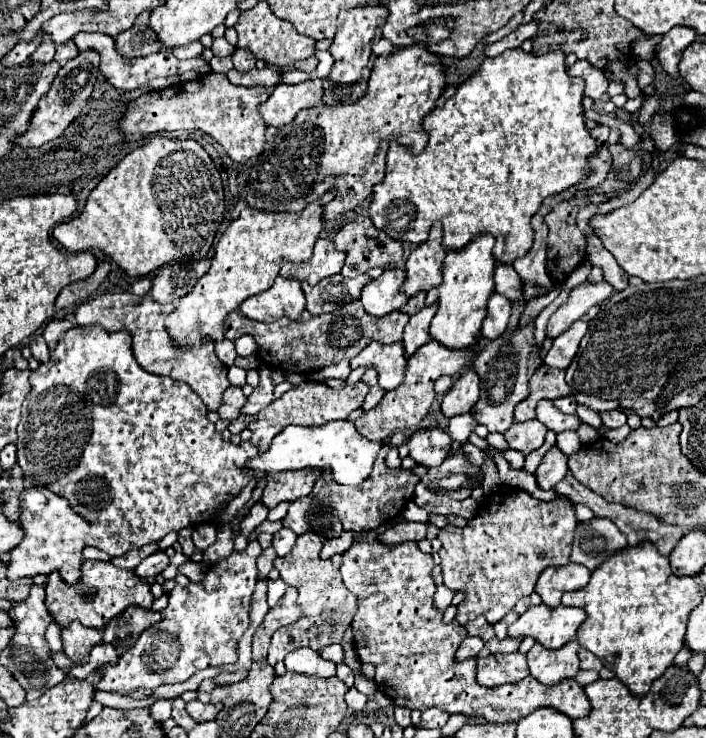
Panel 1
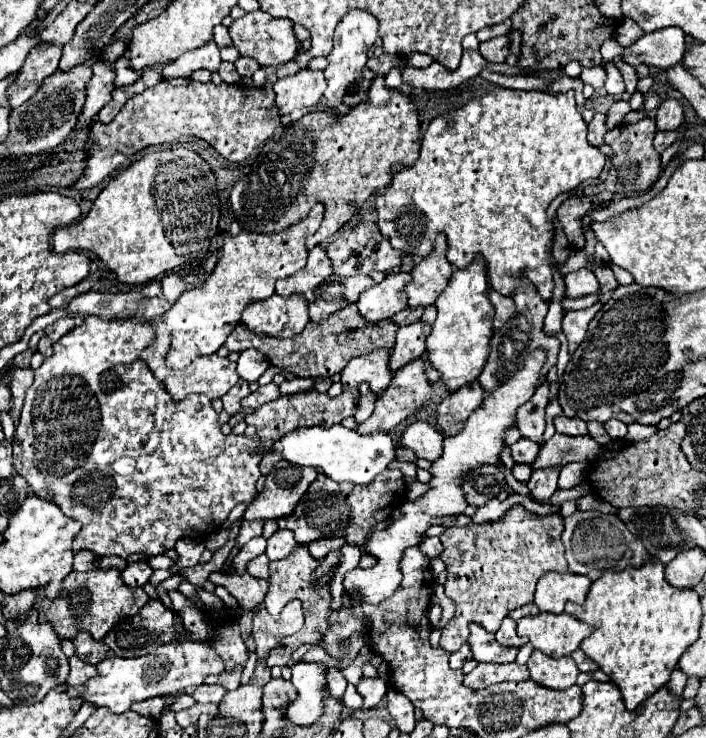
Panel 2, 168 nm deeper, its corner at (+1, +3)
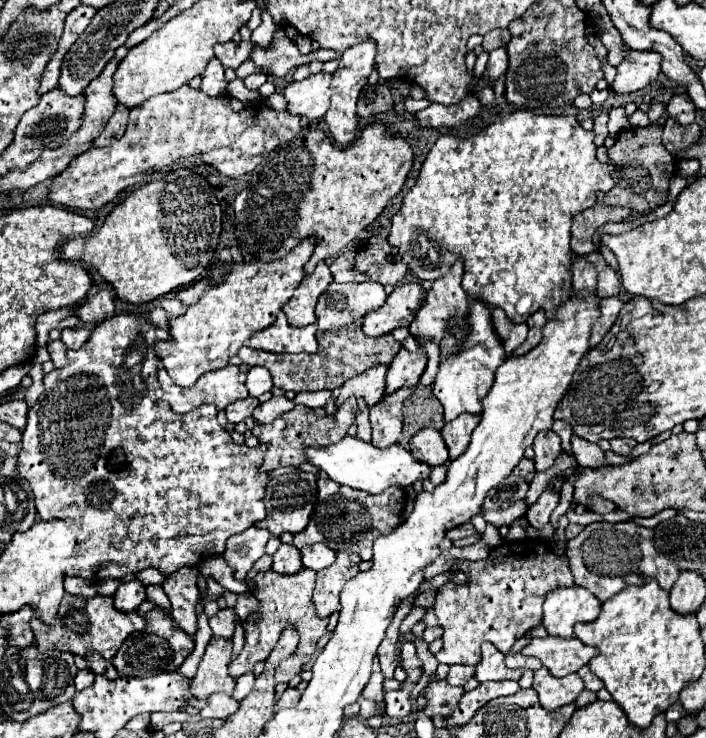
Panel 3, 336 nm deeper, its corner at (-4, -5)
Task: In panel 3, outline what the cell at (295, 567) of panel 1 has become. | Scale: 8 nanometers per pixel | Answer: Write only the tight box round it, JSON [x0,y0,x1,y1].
[228,568,328,682]

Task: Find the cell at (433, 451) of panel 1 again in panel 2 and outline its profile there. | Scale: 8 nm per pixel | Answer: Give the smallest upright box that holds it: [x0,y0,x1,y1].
[401,422,443,462]

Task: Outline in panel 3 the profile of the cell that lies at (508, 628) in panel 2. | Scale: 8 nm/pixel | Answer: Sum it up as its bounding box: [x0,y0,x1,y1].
[506,652,542,670]

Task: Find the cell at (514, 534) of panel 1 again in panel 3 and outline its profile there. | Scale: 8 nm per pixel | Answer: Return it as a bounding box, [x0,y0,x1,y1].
[434,540,574,666]

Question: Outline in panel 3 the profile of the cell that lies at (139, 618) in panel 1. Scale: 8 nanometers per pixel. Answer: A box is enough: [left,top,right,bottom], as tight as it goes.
[112,608,194,676]

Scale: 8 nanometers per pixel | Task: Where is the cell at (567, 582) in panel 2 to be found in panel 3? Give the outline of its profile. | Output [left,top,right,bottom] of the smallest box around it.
[542,586,602,638]

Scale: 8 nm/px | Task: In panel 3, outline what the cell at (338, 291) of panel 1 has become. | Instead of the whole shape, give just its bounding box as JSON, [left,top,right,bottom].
[316,282,386,330]

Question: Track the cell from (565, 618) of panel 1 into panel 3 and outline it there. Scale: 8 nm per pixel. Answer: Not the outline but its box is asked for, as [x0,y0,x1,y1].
[522,636,598,678]

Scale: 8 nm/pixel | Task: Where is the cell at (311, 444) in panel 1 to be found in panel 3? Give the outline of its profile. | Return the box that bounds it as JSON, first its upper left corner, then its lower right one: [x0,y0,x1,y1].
[306,436,432,494]

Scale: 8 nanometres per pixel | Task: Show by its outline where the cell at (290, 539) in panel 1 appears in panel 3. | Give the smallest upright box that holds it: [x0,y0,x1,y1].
[272,544,302,574]

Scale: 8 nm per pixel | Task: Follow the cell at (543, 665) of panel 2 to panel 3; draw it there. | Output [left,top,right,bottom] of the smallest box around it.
[532,668,584,710]

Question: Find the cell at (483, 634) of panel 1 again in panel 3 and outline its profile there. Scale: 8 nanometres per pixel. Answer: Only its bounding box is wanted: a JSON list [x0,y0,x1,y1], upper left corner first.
[474,644,522,682]

